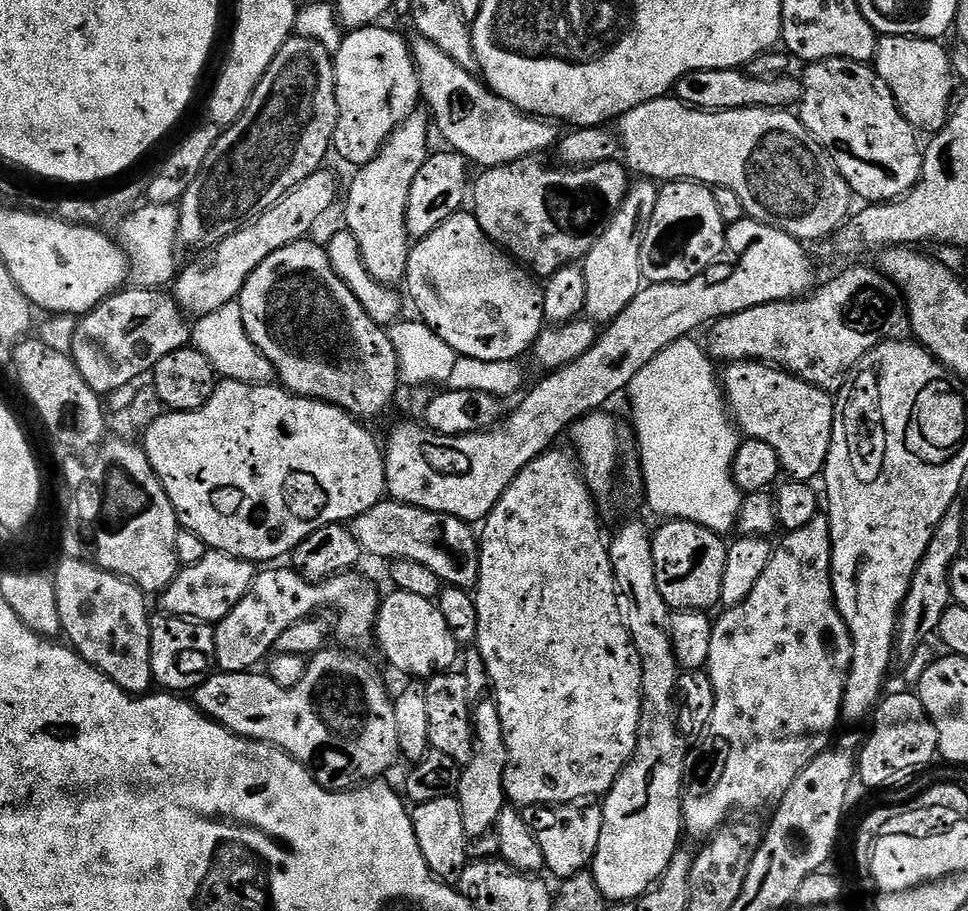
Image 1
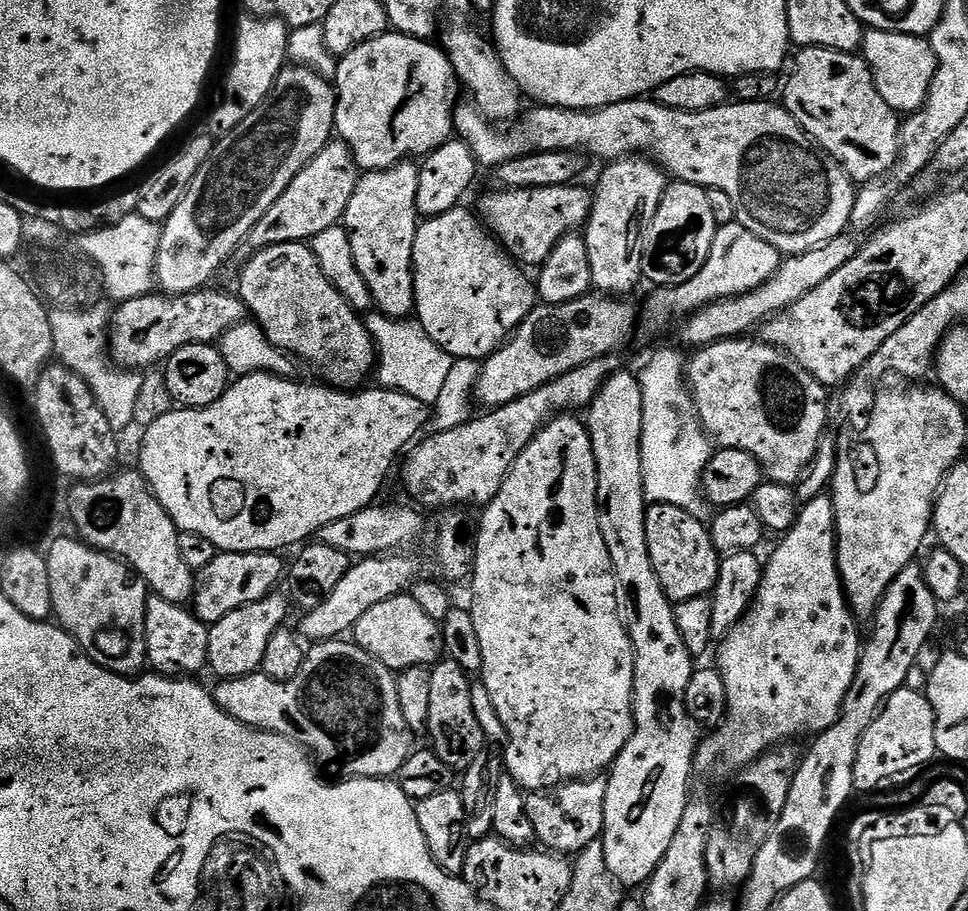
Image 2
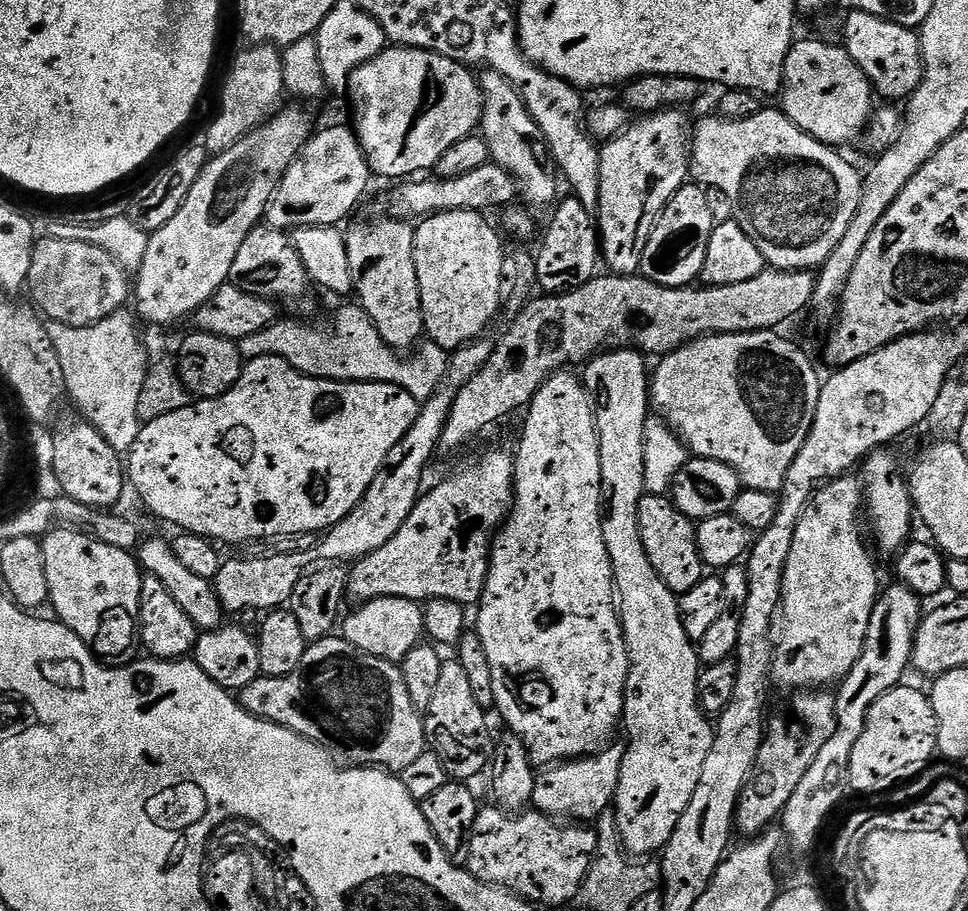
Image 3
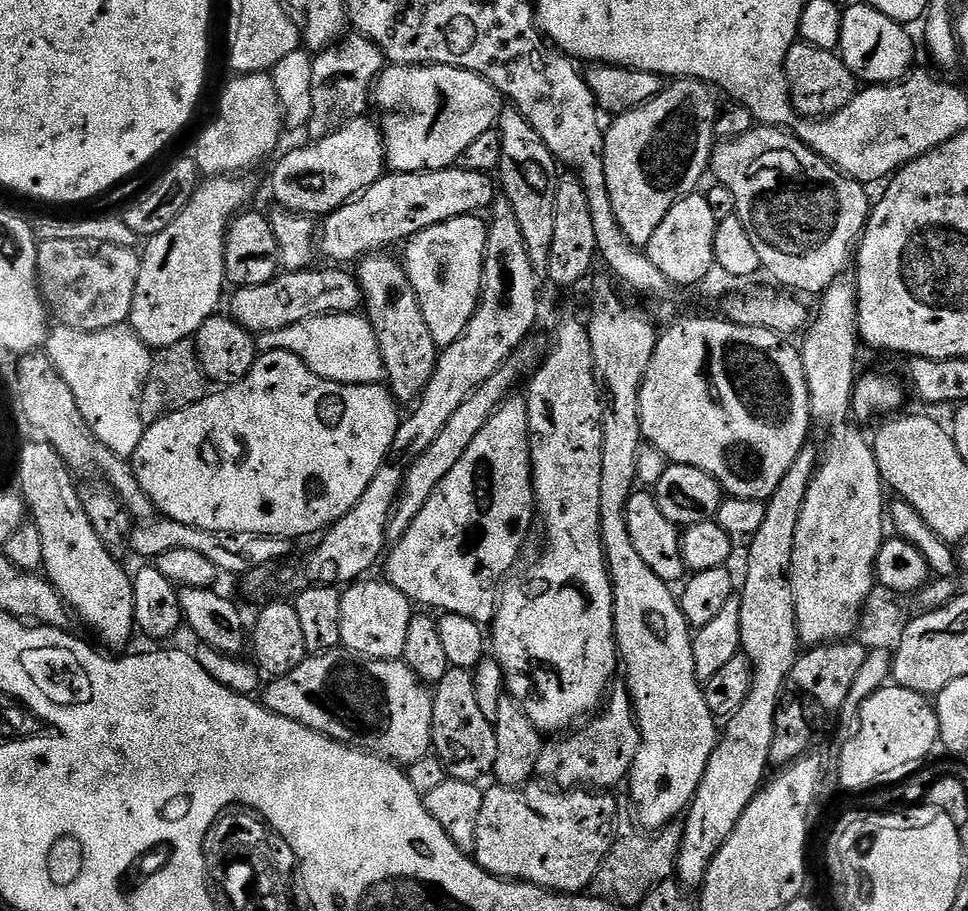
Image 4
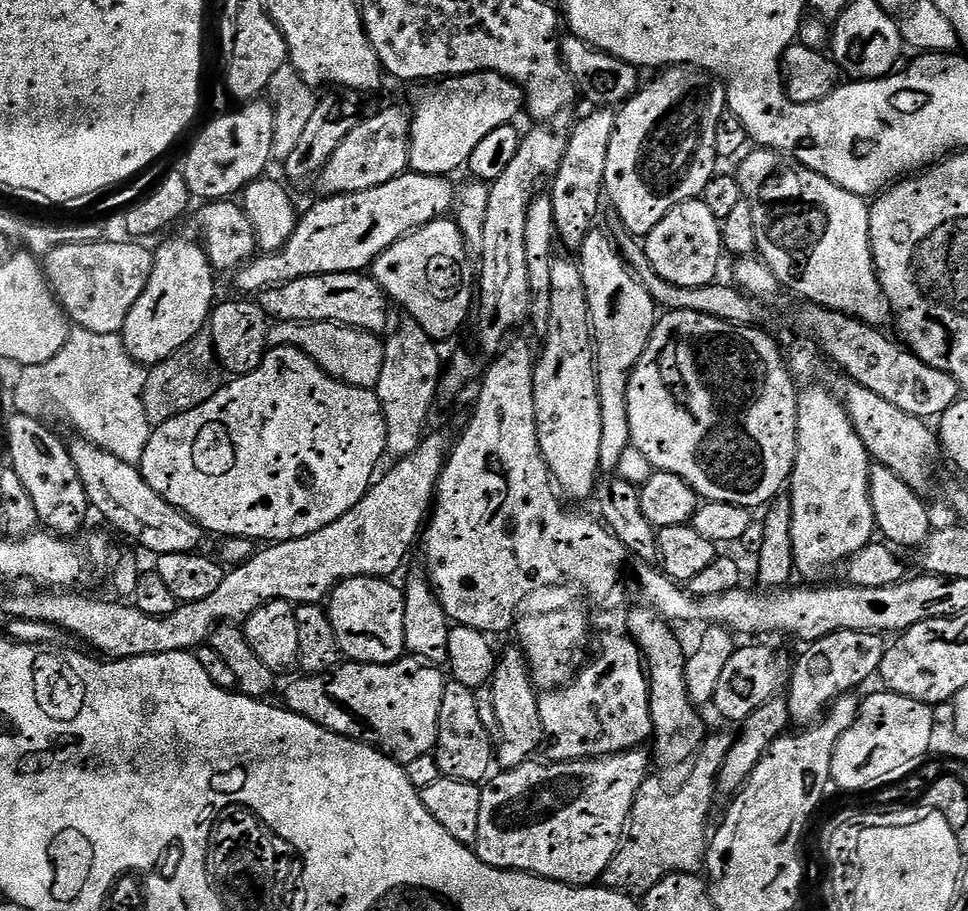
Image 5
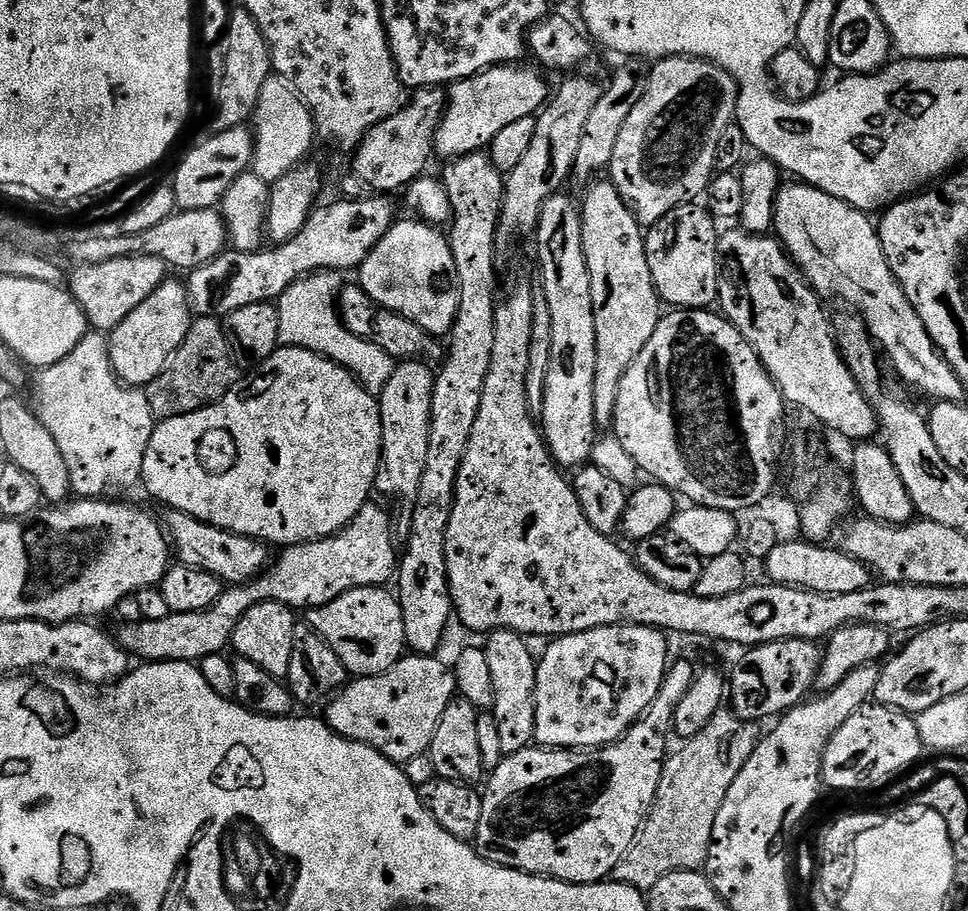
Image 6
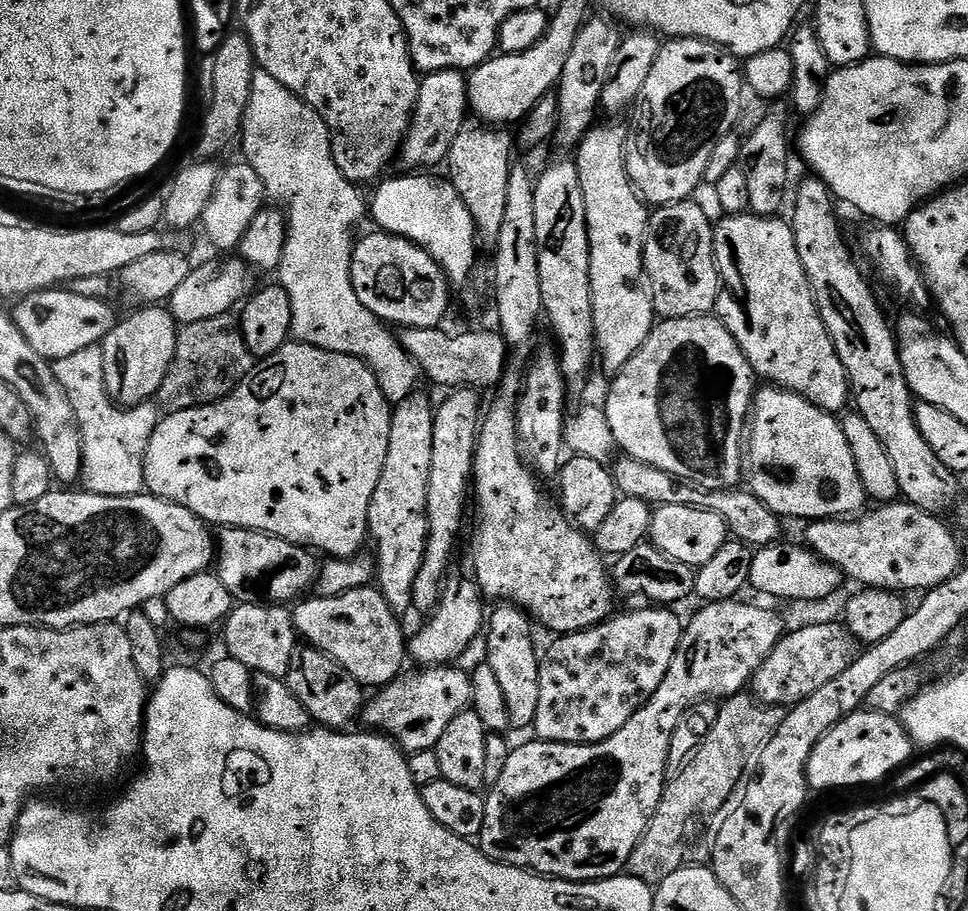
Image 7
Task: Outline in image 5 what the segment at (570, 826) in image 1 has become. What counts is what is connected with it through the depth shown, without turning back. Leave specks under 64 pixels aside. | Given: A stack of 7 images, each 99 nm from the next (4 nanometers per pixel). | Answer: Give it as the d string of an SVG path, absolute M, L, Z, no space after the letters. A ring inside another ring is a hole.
M627 634L604 636L600 640L600 653L589 659L563 688L545 691L540 696L540 713L547 747L552 747L553 757L565 760L587 760L598 756L613 756L640 748L653 739L651 694L648 692L648 674L644 656L635 640Z

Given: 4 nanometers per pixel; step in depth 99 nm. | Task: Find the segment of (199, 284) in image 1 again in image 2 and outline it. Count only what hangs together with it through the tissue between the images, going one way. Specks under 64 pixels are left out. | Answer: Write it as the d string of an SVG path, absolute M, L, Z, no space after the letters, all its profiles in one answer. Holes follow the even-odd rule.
M333 139L304 167L302 174L298 174L298 178L294 178L290 186L286 186L282 198L278 198L278 202L274 202L274 206L266 210L258 226L250 230L243 244L236 249L235 259L247 262L263 248L310 242L315 236L322 234L322 230L340 224L350 202L350 194L354 194L357 179L358 169L352 151L343 140Z

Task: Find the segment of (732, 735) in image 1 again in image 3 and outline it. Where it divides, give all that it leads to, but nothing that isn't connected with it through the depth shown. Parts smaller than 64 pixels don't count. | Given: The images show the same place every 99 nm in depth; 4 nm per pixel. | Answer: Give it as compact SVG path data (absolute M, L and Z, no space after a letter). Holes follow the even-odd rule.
M845 474L836 480L828 480L814 493L802 518L798 518L798 530L794 530L790 558L786 558L786 570L782 574L780 610L774 621L771 679L788 688L784 690L835 685L850 674L866 642L870 614L882 591L882 583L880 584L880 576L876 573L876 564L872 561L872 552L868 549L869 541L866 536L864 541L864 536L860 533L864 488L861 481L859 484L854 477L855 475Z

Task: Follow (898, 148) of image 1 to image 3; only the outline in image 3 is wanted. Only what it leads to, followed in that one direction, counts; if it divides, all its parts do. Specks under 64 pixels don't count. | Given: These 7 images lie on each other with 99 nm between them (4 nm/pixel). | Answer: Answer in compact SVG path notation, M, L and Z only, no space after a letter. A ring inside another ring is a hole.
M800 40L793 43L792 49L786 54L784 63L784 83L782 85L782 97L784 105L782 111L789 116L803 132L809 132L816 140L824 144L841 146L848 144L856 135L867 129L873 115L872 100L874 101L874 89L866 78L866 74L850 58L847 47L836 44L827 44L824 40Z

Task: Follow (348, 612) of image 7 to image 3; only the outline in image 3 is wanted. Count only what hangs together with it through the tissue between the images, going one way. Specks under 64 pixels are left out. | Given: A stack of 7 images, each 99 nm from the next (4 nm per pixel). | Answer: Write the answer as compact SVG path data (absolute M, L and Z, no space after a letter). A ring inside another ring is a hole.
M378 598L359 605L353 616L342 620L342 636L358 650L383 660L399 662L425 639L424 610L415 600L406 598Z

